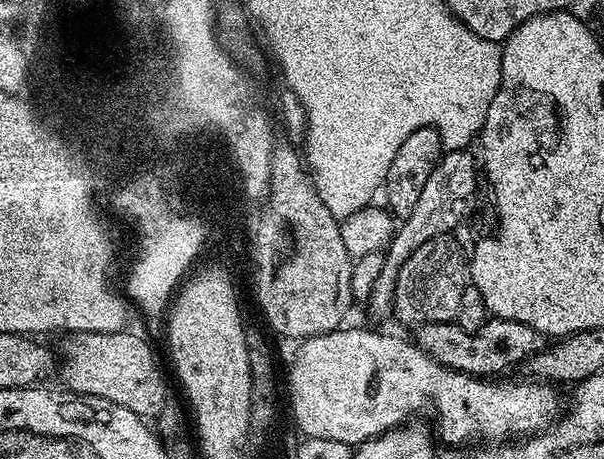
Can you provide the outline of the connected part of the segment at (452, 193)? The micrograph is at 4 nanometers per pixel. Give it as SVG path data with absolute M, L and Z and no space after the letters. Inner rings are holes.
M445 152L441 159L434 164L432 173L429 174L427 184L420 191L419 200L416 201L415 208L398 226L393 238L386 250L383 252L383 263L380 274L372 287L372 293L366 302L366 309L371 315L380 319L391 314L393 310L396 277L399 276L399 269L405 261L424 245L425 241L430 241L438 236L451 234L455 228L454 223L468 211L470 207L470 197L472 197L472 163L466 155L453 155L452 152Z

